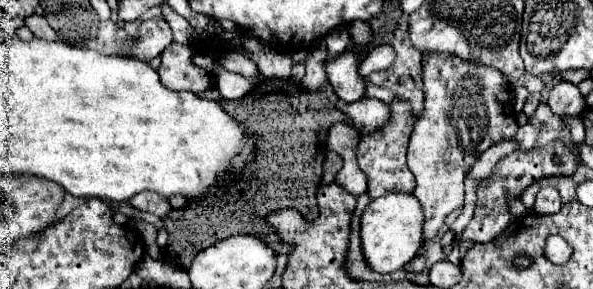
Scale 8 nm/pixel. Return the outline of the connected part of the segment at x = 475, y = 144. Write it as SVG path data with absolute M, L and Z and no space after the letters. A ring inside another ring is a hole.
M426 54L424 56L424 110L416 122L416 128L408 146L408 168L416 178L416 188L412 196L420 200L424 210L424 240L430 240L438 234L444 224L444 218L454 210L464 206L464 176L466 170L476 162L476 158L490 146L510 140L518 132L514 118L510 92L502 88L502 74L494 68L486 68L476 62L466 62L456 56L444 54Z

